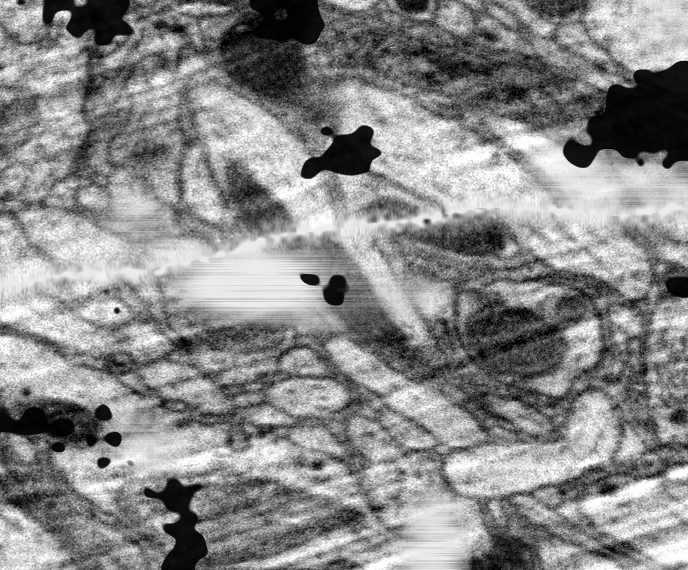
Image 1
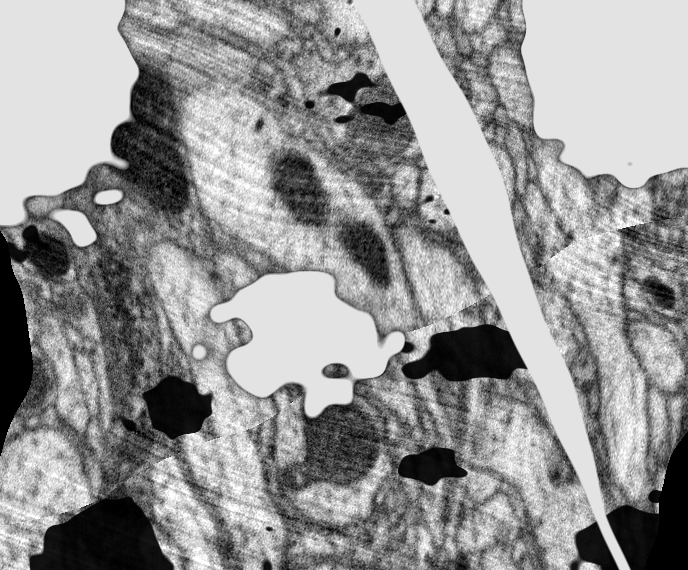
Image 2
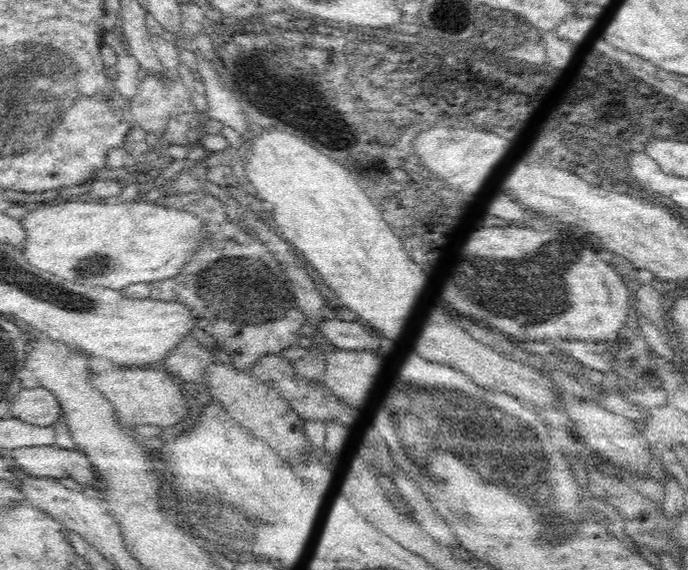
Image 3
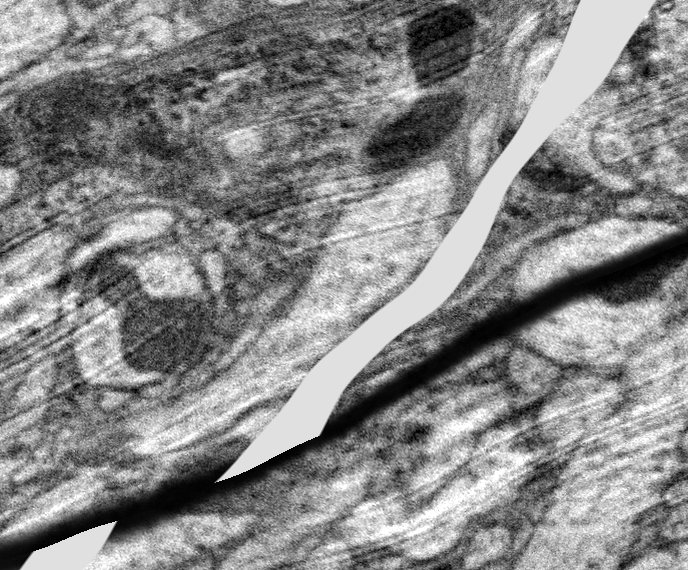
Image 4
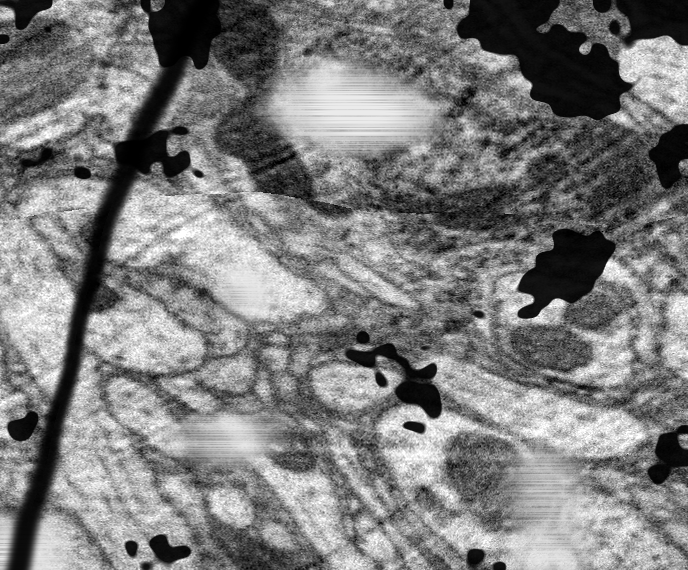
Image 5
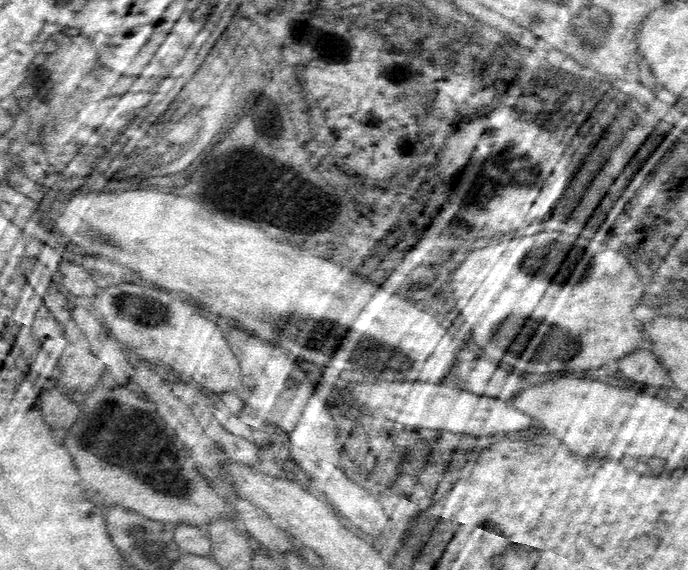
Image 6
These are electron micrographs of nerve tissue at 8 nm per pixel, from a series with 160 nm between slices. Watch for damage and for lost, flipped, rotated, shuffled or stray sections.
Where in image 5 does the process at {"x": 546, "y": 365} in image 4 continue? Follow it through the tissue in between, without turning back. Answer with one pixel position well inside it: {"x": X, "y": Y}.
{"x": 185, "y": 388}

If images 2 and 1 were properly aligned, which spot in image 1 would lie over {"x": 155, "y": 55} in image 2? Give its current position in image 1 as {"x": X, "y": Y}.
{"x": 203, "y": 71}

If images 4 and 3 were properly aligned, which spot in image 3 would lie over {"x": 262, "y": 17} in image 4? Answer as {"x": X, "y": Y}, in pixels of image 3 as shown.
{"x": 468, "y": 48}

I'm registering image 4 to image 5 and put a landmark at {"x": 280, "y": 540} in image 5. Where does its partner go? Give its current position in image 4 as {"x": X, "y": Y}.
{"x": 437, "y": 559}

